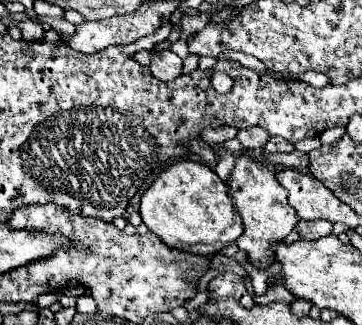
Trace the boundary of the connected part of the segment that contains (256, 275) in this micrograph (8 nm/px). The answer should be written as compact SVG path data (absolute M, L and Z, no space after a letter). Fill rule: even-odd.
M250 262L239 264L247 271L256 295L264 294L268 288L268 279L278 275L282 270L282 266L279 262L273 263L271 267L265 270L257 269Z

